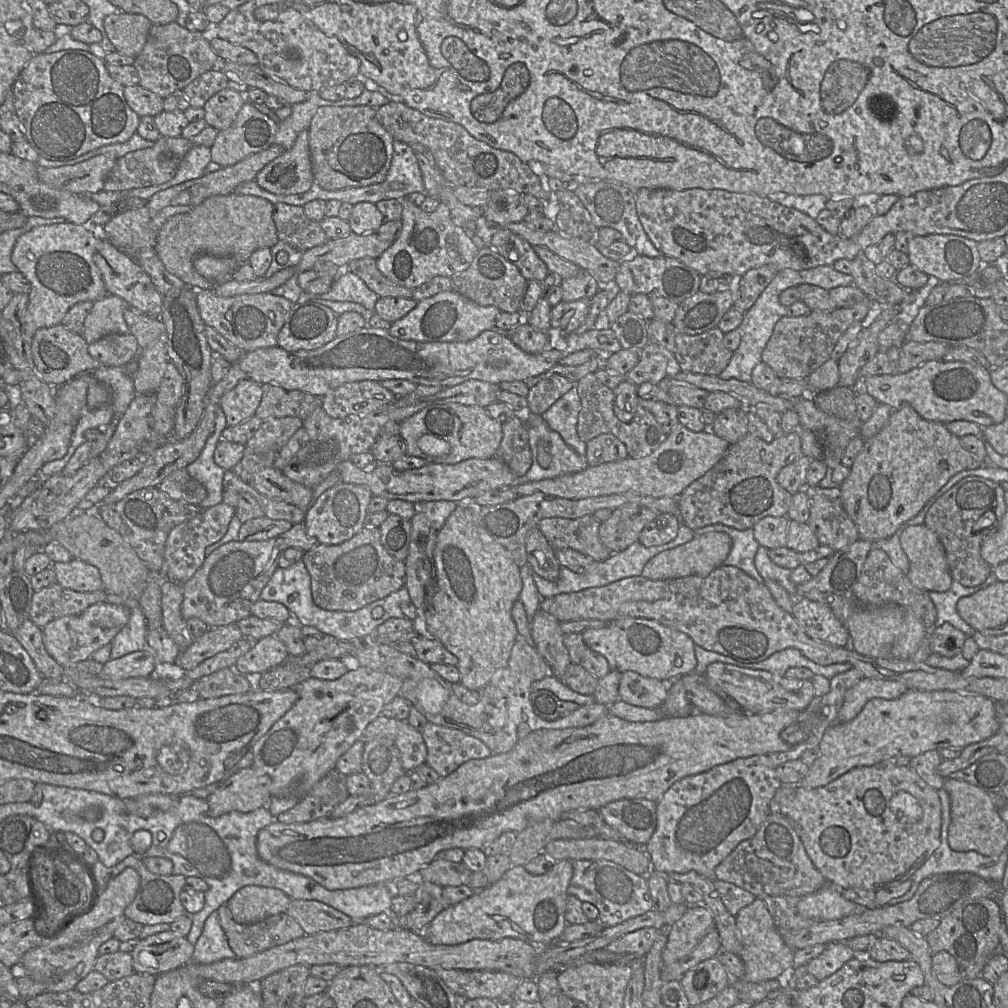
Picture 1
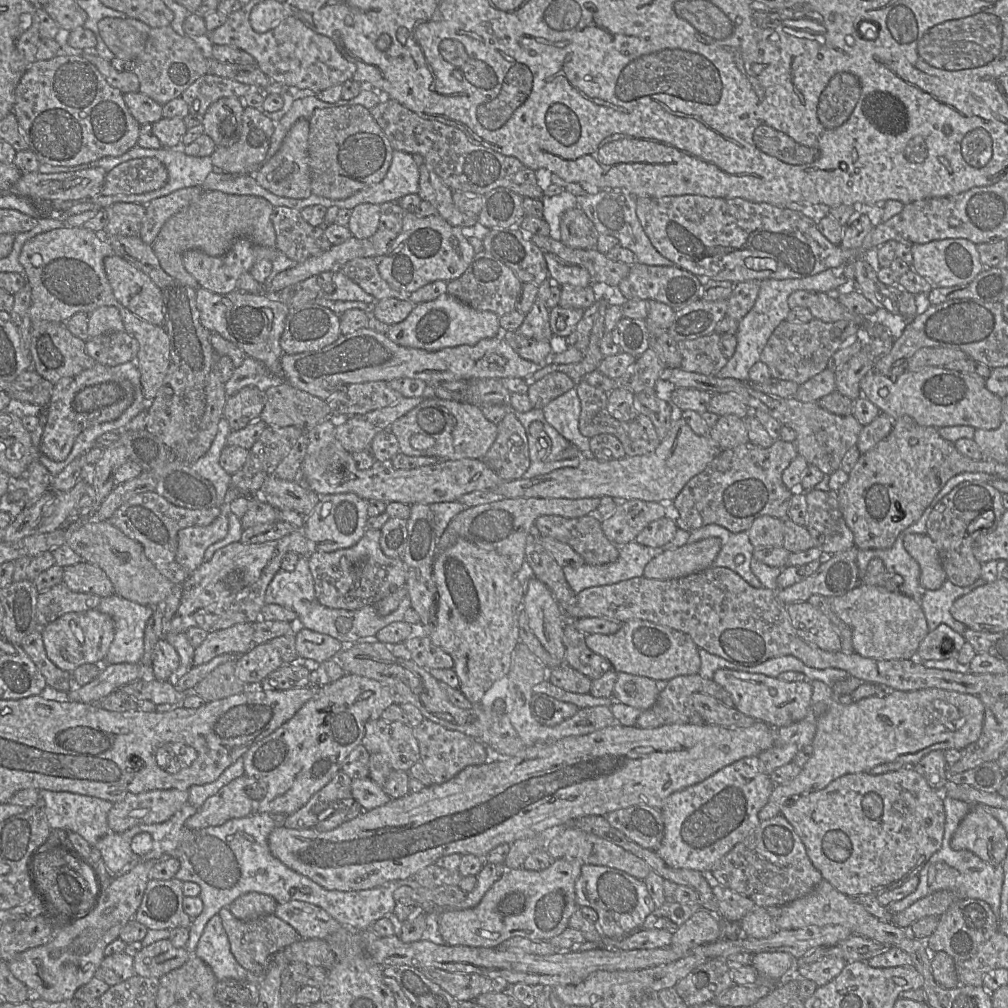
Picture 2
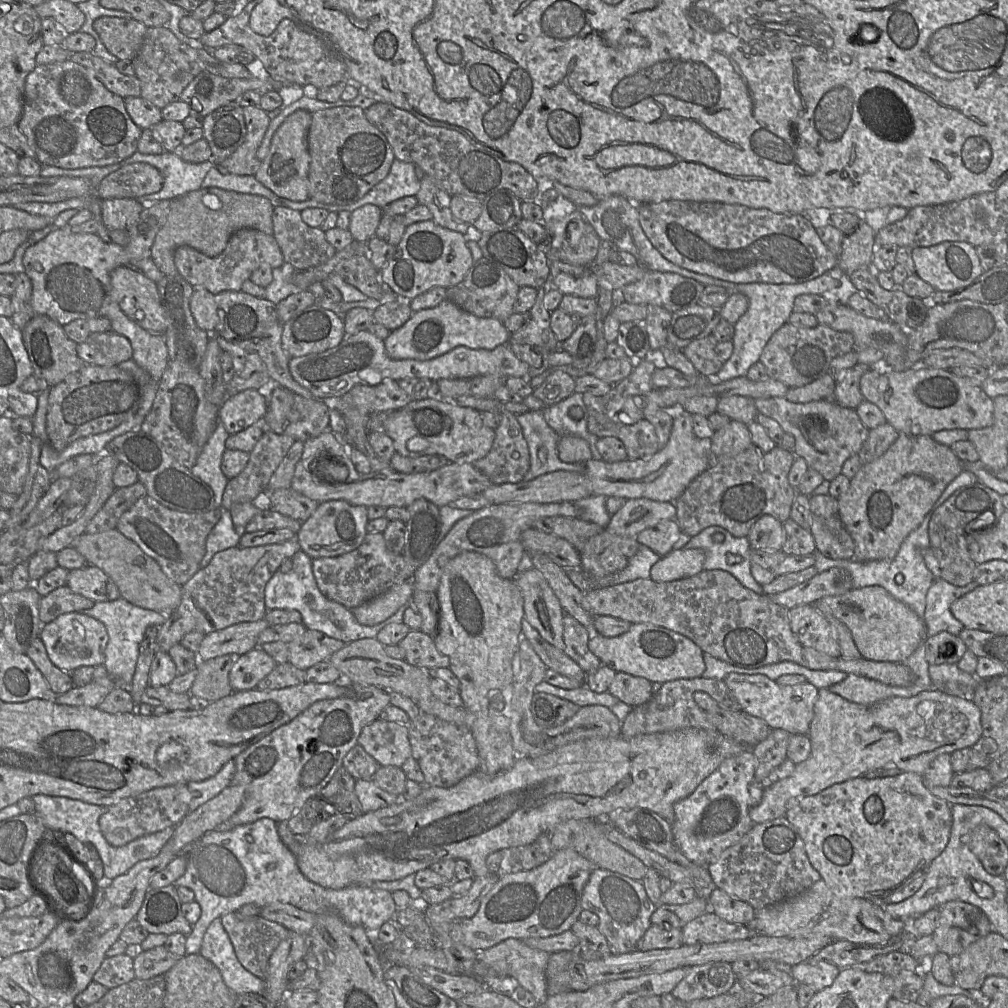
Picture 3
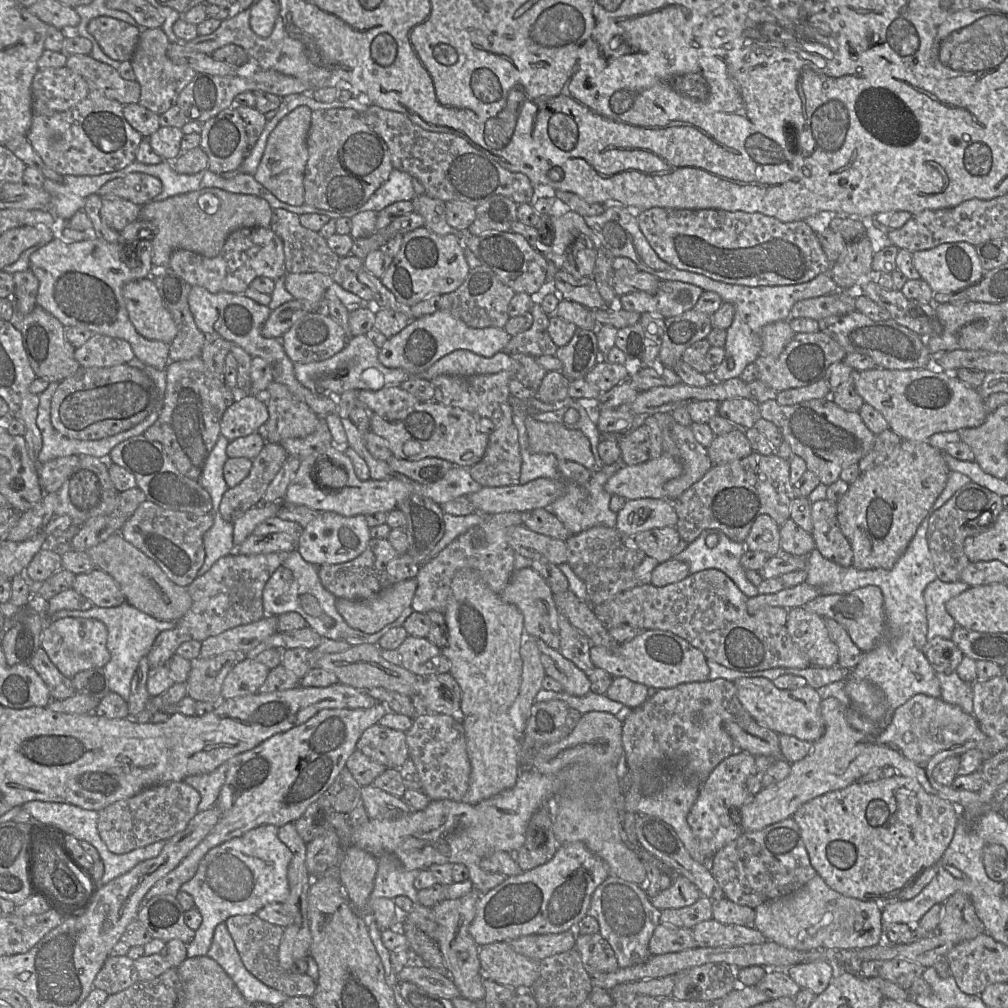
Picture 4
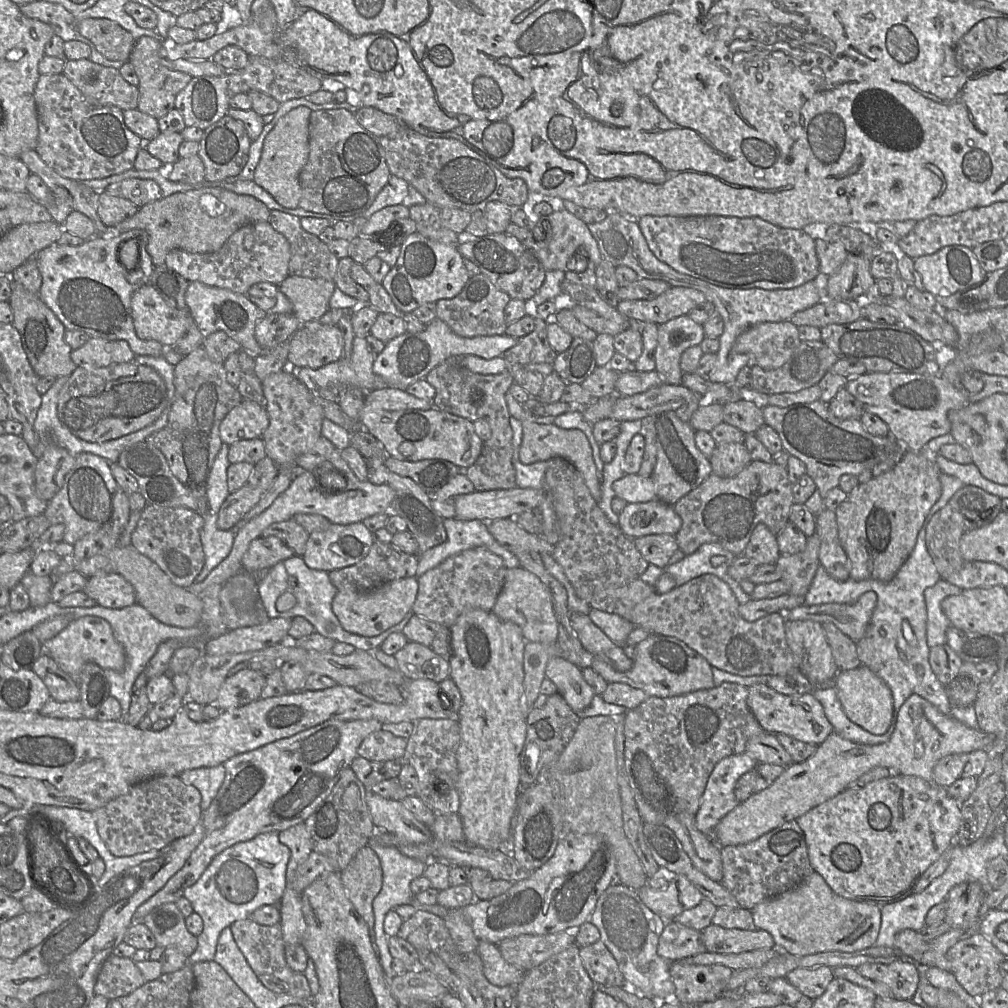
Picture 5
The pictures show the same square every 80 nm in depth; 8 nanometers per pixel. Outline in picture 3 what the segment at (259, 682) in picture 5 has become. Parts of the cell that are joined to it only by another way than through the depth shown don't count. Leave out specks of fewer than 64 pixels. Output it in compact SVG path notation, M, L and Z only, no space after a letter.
M261 646L236 657L229 673L233 692L256 689L258 683L277 666L274 659Z

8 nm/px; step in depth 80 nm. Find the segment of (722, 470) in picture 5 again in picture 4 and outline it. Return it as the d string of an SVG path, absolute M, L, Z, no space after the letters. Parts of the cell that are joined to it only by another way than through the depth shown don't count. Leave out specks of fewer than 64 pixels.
M738 427L729 433L715 436L707 450L713 465L741 459L753 452L745 431Z

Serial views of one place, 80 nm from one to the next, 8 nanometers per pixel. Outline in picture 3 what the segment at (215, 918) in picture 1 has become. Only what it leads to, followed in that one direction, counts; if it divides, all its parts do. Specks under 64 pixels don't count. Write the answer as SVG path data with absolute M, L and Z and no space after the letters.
M221 917L214 919L207 928L199 954L217 967L225 984L235 994L257 993L264 996L265 981L242 966Z

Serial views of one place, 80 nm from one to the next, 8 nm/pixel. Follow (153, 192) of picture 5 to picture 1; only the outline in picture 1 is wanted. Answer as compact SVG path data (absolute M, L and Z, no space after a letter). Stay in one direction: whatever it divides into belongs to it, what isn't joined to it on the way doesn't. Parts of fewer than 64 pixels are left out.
M161 136L151 147L129 152L119 158L107 177L103 189L105 191L127 191L163 184L174 177L180 162L192 146L191 141L182 136Z

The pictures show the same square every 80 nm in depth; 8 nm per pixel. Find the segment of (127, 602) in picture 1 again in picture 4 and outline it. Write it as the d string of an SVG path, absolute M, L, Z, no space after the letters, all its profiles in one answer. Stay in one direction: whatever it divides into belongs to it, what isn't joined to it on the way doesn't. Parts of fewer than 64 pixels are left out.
M30 599L27 608L38 612L45 623L65 617L84 617L101 621L107 628L107 649L110 653L110 660L104 666L105 673L109 678L109 689L119 694L128 702L131 692L131 681L139 665L140 660L147 656L157 636L165 630L171 630L176 622L161 621L142 612L127 602L116 607L93 606L88 610L60 610L51 616L46 615L46 602Z

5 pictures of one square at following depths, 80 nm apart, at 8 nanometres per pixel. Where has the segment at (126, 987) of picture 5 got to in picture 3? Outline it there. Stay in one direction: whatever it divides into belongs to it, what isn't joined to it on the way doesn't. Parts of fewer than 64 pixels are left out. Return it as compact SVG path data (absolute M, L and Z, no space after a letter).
M124 953L106 957L94 974L93 981L112 989L128 983L134 978L134 959Z

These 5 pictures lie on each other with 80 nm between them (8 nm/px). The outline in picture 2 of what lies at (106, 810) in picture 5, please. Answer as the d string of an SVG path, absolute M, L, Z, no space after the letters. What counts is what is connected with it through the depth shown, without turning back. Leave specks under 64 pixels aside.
M166 789L128 794L108 812L108 826L114 832L122 833L136 825L162 823L188 801L188 790Z

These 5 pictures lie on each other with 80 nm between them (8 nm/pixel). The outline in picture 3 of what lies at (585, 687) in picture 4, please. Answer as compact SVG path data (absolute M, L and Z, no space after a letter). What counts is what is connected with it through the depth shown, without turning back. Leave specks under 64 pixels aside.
M525 618L522 621L522 638L532 645L533 649L549 670L561 675L586 682L587 674L569 656L545 641L540 634L531 627Z

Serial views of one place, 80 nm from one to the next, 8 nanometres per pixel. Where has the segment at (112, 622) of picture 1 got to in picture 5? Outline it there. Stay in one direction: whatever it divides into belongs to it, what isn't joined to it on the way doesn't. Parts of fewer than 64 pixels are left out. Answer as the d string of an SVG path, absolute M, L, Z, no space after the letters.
M82 616L74 618L59 634L42 644L43 651L48 654L62 671L76 678L82 667L89 662L103 669L122 671L126 656L124 648L117 642L110 625L102 618Z

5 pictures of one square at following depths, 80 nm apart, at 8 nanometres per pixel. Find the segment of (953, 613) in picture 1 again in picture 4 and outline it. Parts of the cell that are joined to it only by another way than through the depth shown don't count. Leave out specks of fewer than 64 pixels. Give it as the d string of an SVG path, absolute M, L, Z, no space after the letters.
M939 578L930 582L924 591L928 622L928 641L935 637L951 639L957 627L955 619L948 613L946 603L971 586L961 580L944 582Z

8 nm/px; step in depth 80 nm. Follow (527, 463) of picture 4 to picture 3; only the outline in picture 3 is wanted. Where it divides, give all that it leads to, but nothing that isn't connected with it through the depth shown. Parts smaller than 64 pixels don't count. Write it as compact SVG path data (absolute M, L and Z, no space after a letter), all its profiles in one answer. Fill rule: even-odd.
M530 410L521 415L515 415L519 422L530 453L530 468L523 481L530 481L540 475L565 471L582 471L585 463L565 463L558 457L558 442L560 435L545 421L543 410ZM539 449L546 449L546 462L538 458Z

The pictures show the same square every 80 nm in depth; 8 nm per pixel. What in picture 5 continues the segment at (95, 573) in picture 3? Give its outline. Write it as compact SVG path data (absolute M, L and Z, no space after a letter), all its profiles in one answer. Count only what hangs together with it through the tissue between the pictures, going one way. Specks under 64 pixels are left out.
M99 573L87 578L82 592L104 608L121 609L136 603L132 585L116 573Z

